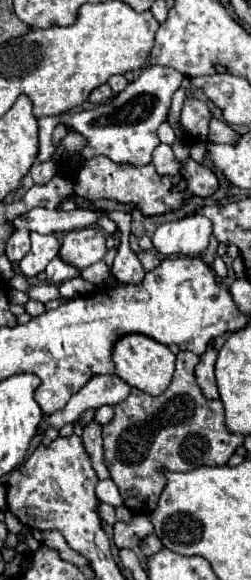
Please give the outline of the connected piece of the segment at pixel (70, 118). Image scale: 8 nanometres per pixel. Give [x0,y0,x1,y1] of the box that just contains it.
[37,66,183,166]

